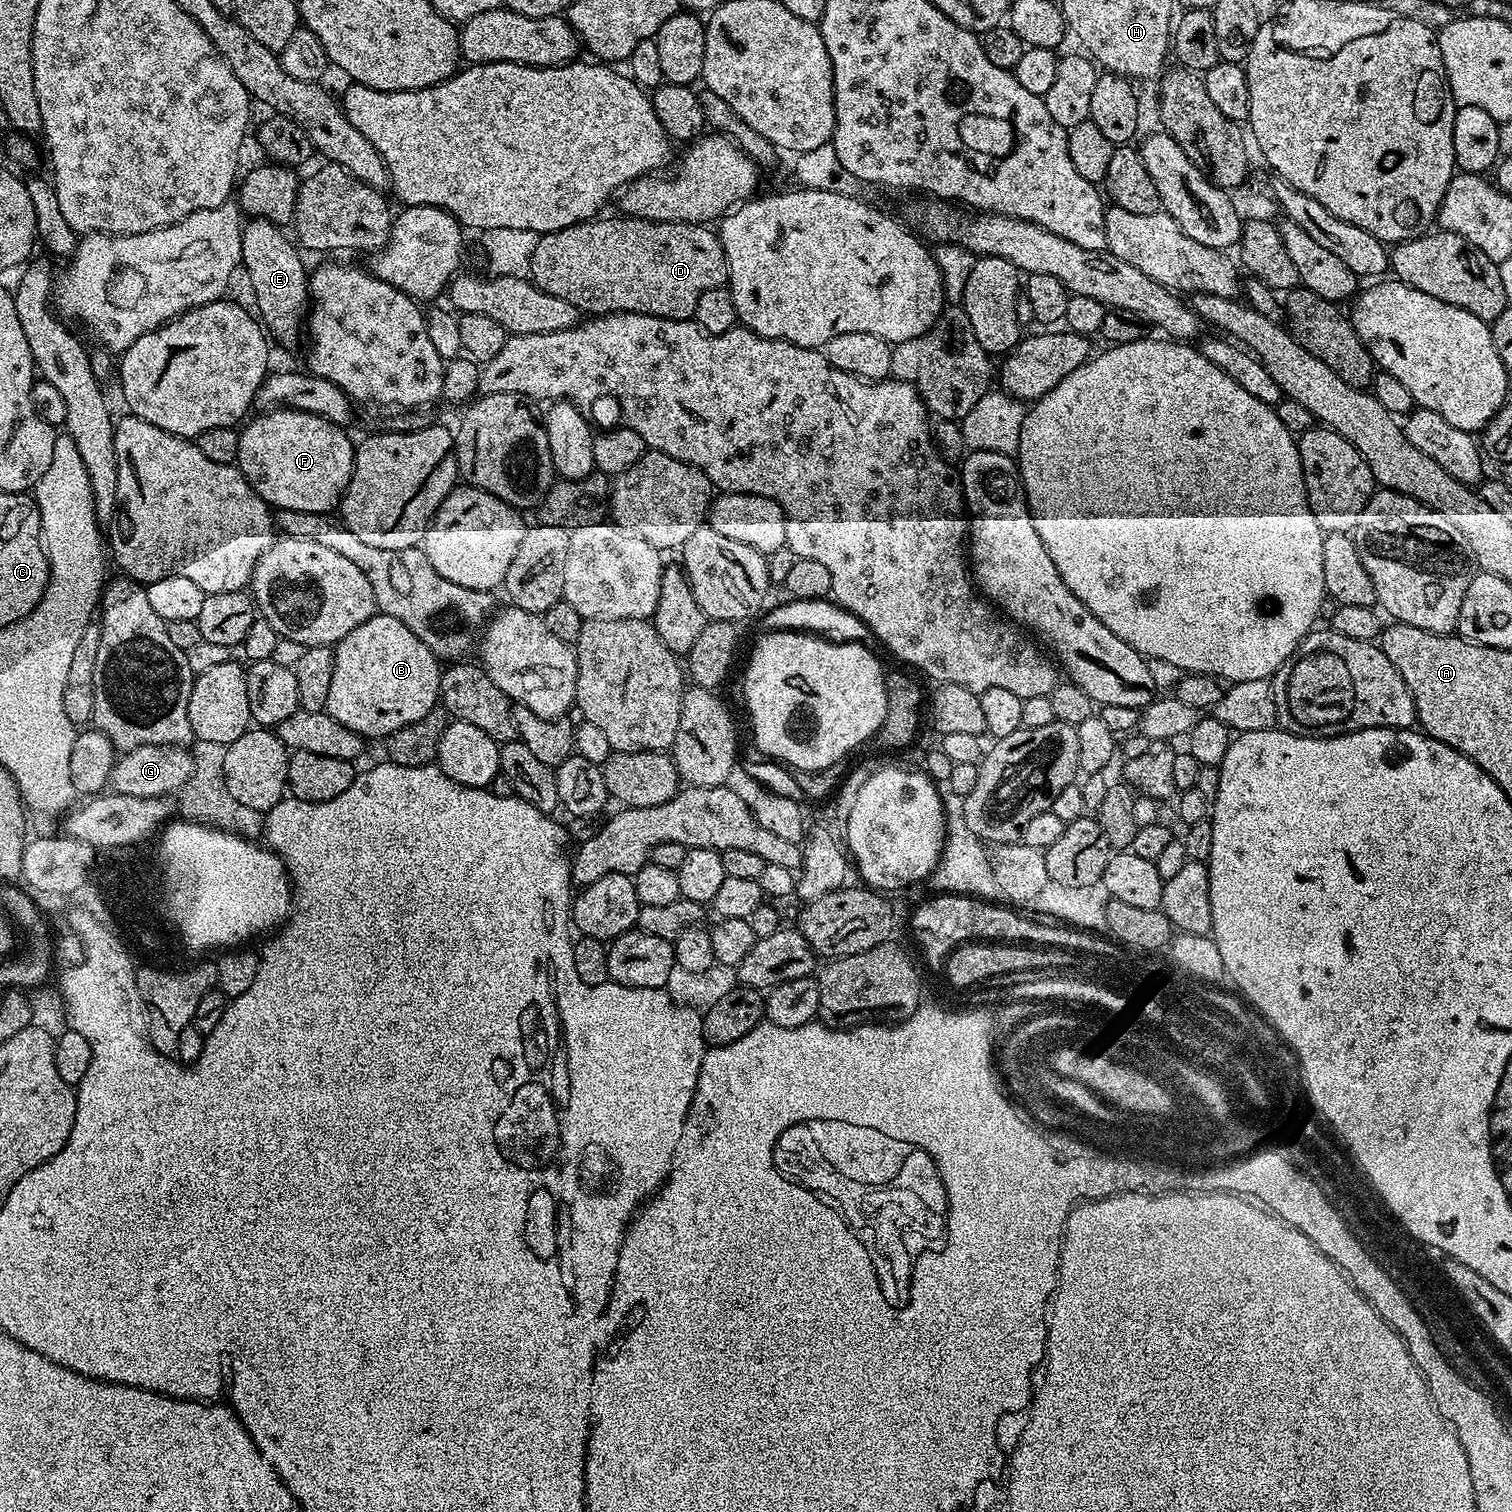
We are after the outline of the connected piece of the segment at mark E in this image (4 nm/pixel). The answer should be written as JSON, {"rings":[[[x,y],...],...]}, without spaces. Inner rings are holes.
{"rings":[[[255,218],[247,223],[243,225],[240,263],[242,272],[248,275],[248,284],[256,299],[255,311],[275,343],[277,340],[280,344],[292,344],[299,338],[300,328],[302,332],[302,321],[310,304],[309,273],[304,272],[301,249],[291,239],[288,241],[284,237],[285,229],[281,225]]]}

